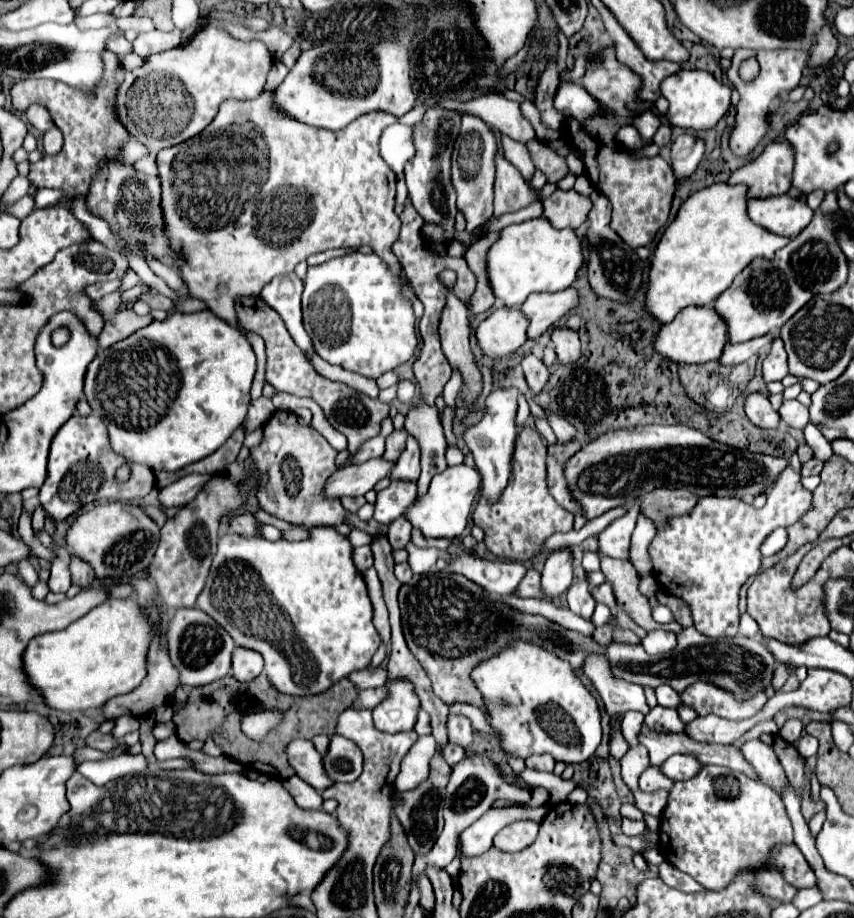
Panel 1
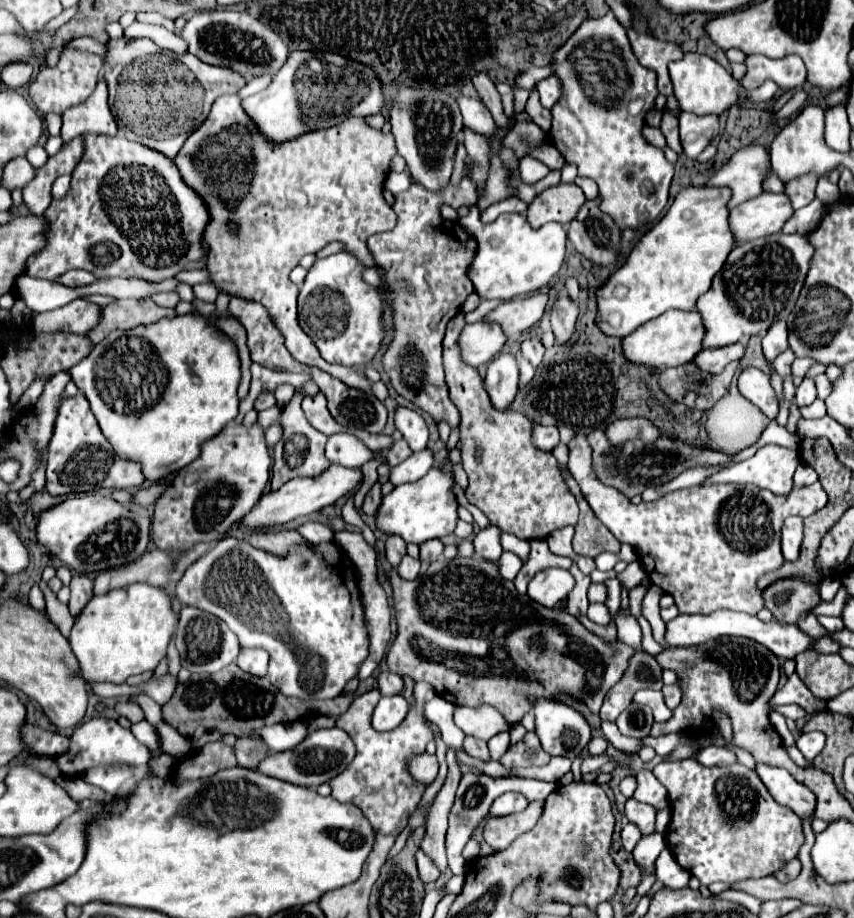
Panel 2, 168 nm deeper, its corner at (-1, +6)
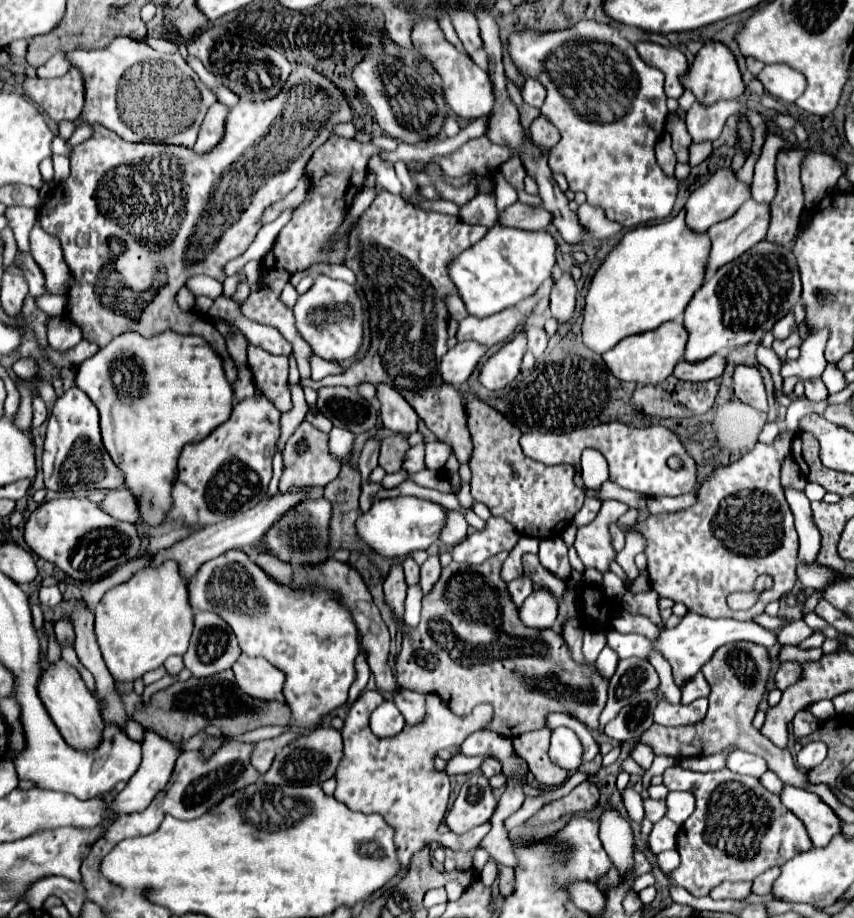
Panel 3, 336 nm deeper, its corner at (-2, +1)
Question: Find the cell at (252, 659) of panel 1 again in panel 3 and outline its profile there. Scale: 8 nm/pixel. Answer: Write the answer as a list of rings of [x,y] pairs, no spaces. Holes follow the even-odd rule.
[[[242,654],[232,666],[238,686],[250,696],[262,698],[280,698],[284,676],[264,658],[250,658]]]

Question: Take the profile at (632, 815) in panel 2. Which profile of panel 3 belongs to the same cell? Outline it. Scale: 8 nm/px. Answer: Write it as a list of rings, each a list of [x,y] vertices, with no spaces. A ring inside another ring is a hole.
[[[650,798],[644,800],[644,816],[646,816],[652,824],[656,824],[656,822],[664,816],[664,812],[666,812],[666,802],[656,804],[656,802],[652,802]]]

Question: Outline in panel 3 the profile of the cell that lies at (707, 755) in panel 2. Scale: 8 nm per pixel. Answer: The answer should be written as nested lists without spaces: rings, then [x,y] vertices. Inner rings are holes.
[[[734,750],[728,756],[726,768],[730,768],[732,772],[738,772],[738,774],[750,774],[750,776],[756,776],[756,778],[760,778],[768,770],[766,762],[762,758],[748,754],[748,752],[742,752],[742,750]]]

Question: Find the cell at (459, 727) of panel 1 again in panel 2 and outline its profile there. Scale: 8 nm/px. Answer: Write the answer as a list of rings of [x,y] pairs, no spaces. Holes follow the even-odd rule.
[[[465,737],[465,743],[463,743],[463,749],[465,753],[469,753],[471,757],[483,761],[483,763],[489,763],[491,757],[489,757],[489,749],[487,749],[487,743],[481,741],[481,739],[475,739],[475,737]]]

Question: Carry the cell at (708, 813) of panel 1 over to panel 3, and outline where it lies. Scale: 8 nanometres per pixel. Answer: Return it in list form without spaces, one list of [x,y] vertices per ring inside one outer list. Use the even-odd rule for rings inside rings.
[[[672,766],[662,776],[668,790],[692,792],[696,798],[696,810],[680,826],[678,854],[682,862],[672,872],[674,882],[694,896],[706,896],[724,880],[754,880],[768,868],[780,866],[812,848],[804,824],[754,776],[742,776],[728,768],[702,774],[682,766]]]

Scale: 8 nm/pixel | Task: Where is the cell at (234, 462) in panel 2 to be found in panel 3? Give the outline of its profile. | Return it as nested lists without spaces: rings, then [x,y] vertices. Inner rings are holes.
[[[262,396],[234,404],[228,422],[220,424],[202,442],[184,446],[178,460],[178,478],[172,486],[172,508],[164,522],[174,524],[184,516],[184,526],[212,526],[238,510],[254,508],[266,496],[272,478],[272,456],[280,436],[280,412]]]

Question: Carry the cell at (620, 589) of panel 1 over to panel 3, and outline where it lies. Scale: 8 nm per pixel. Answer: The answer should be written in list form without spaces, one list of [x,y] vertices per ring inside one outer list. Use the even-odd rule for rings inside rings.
[[[610,524],[610,536],[612,536],[612,546],[616,552],[620,552],[624,548],[624,532],[618,524]]]

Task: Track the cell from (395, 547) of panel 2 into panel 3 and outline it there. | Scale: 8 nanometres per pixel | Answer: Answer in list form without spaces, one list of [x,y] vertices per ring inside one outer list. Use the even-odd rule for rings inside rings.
[[[400,564],[390,566],[390,572],[384,582],[384,596],[386,596],[386,604],[390,606],[392,614],[396,618],[402,618],[404,598],[406,598],[406,582],[404,582],[404,570]]]

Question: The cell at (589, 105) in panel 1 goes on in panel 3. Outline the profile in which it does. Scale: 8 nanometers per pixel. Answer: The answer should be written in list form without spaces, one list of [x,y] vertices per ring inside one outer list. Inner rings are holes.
[[[528,78],[522,86],[522,98],[526,104],[530,104],[534,108],[542,108],[542,104],[546,100],[546,88],[538,80]]]

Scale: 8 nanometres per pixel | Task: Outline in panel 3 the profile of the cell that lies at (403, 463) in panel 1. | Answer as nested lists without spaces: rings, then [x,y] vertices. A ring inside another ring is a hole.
[[[378,384],[380,416],[388,430],[396,434],[414,434],[418,432],[418,414],[414,408],[388,384]]]

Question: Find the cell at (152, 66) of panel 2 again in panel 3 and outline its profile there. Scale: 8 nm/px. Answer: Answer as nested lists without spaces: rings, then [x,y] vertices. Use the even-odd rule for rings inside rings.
[[[120,36],[110,46],[100,50],[74,50],[68,52],[68,58],[72,60],[72,66],[80,68],[82,74],[86,74],[86,104],[82,110],[82,118],[90,124],[102,124],[116,132],[120,138],[128,142],[150,142],[150,144],[174,144],[192,148],[198,136],[198,130],[204,122],[206,110],[212,102],[216,102],[214,92],[202,84],[202,92],[196,84],[198,78],[188,68],[184,68],[184,58],[180,54],[158,54],[152,58],[138,58],[138,52],[156,52],[148,44]]]

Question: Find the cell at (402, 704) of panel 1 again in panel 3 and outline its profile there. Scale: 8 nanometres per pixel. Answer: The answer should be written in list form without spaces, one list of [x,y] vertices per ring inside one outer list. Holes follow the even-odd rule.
[[[384,700],[370,716],[370,728],[376,736],[386,738],[386,736],[394,736],[404,728],[404,716],[402,712],[398,712],[398,708],[394,706],[392,700]]]

